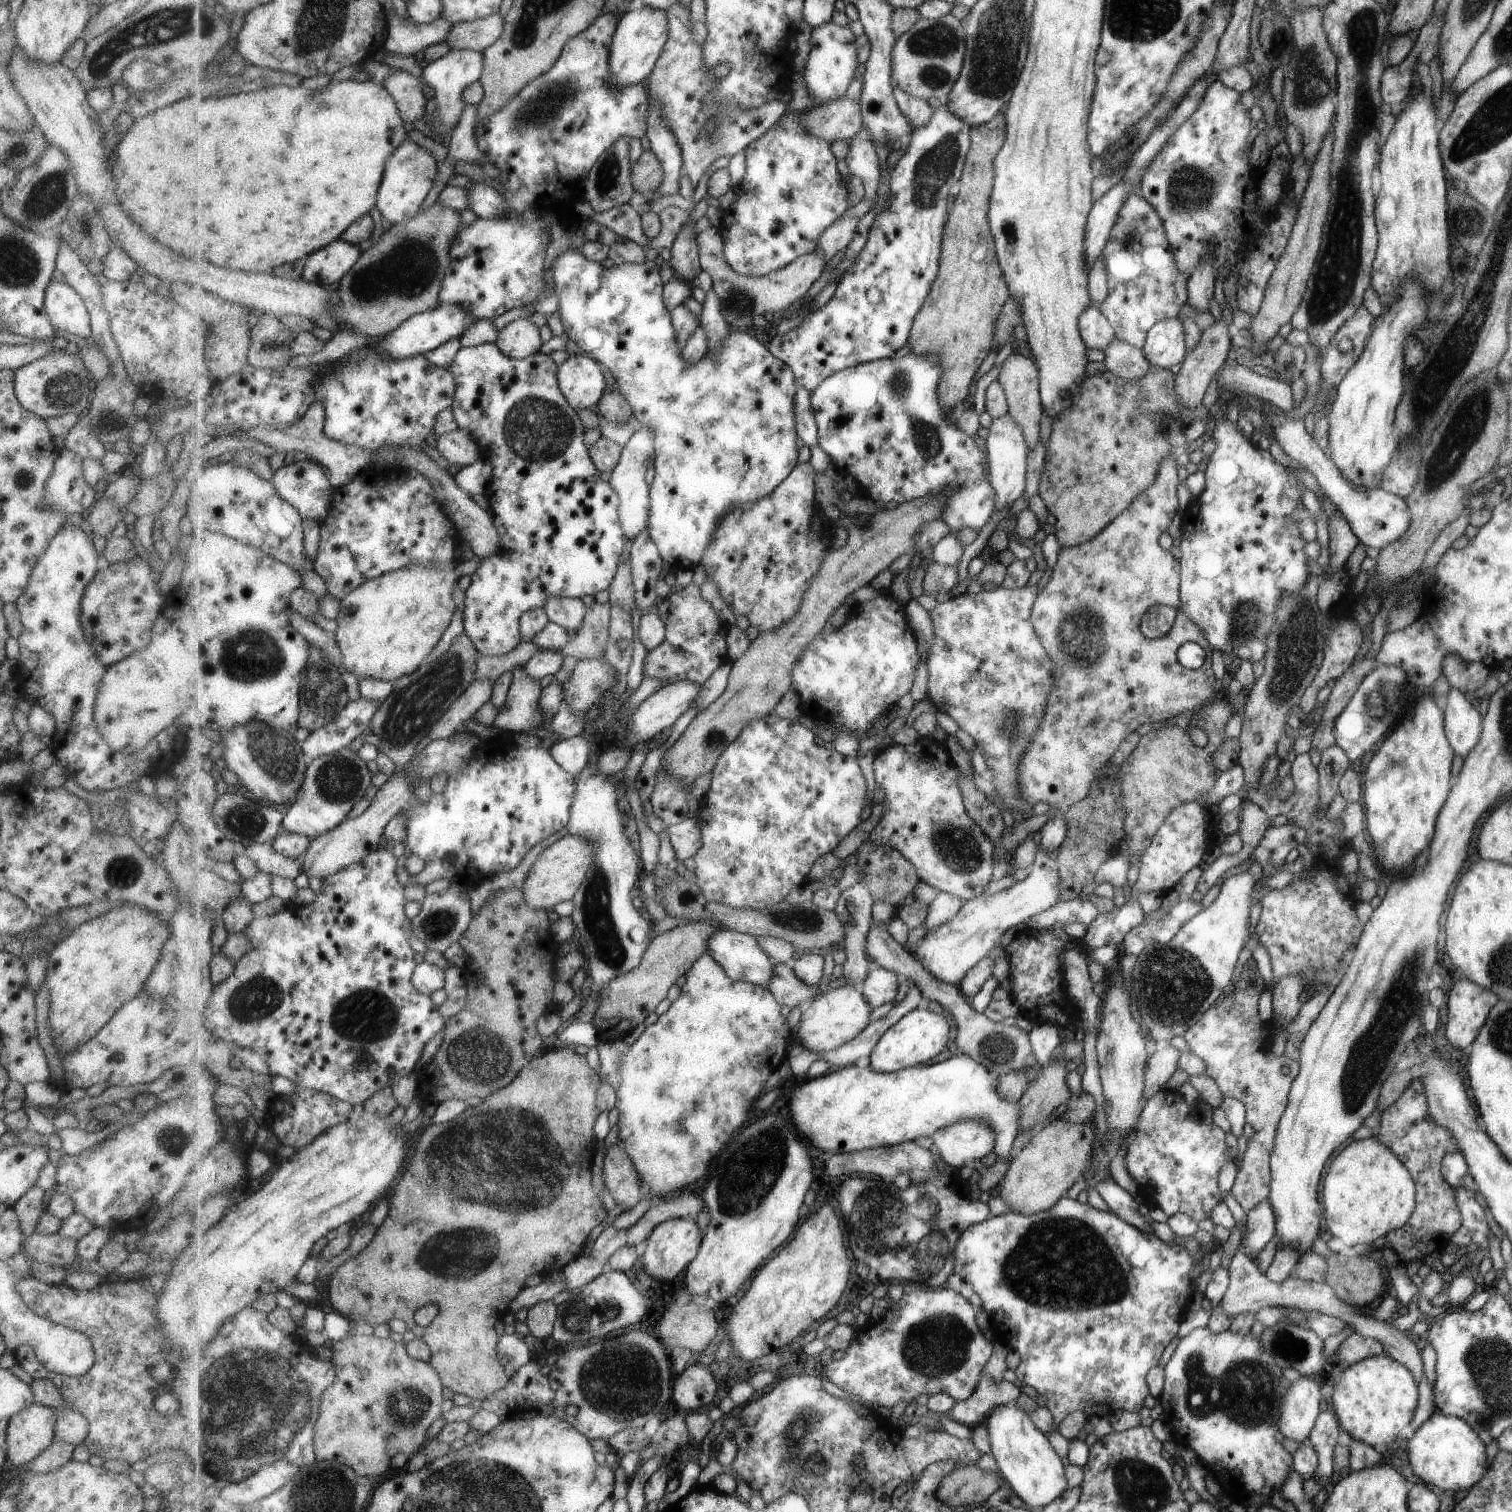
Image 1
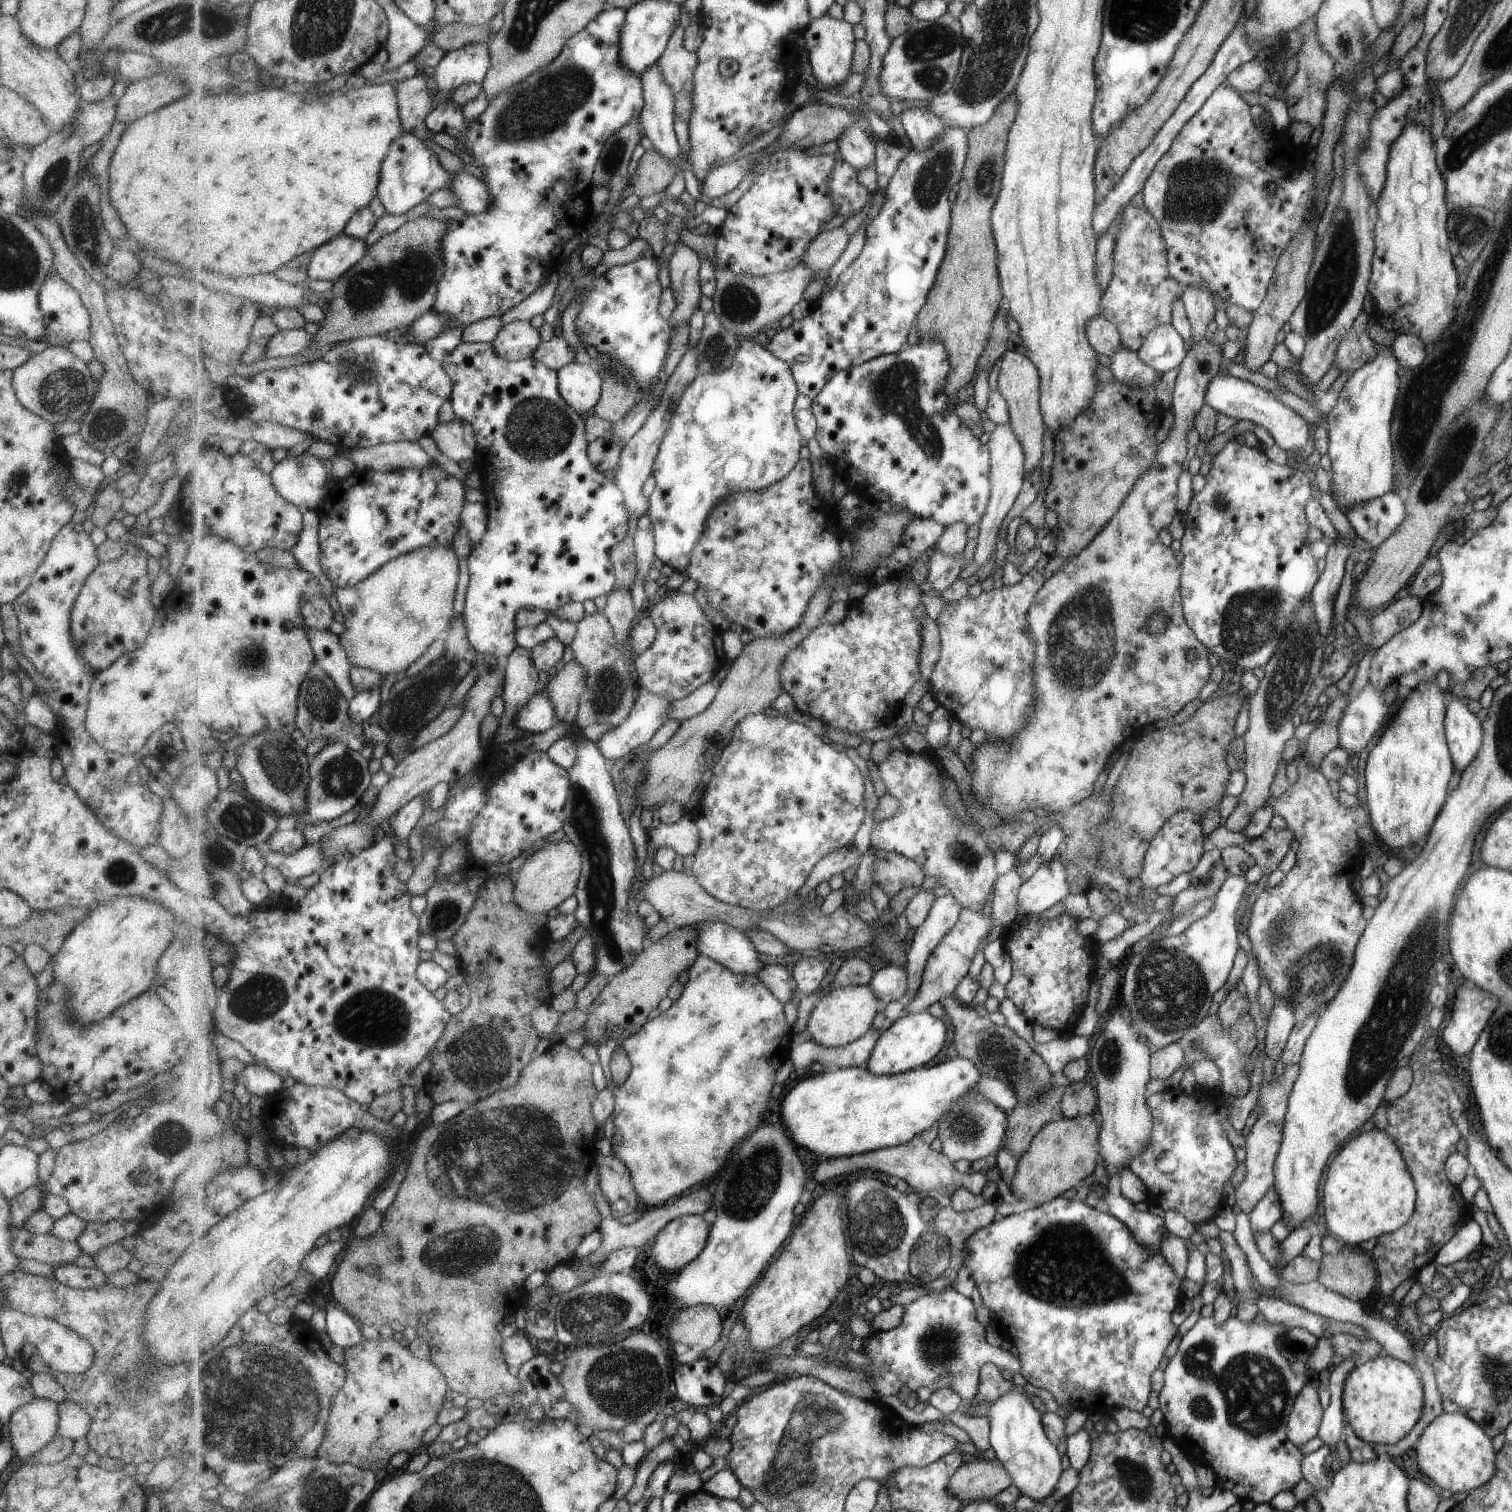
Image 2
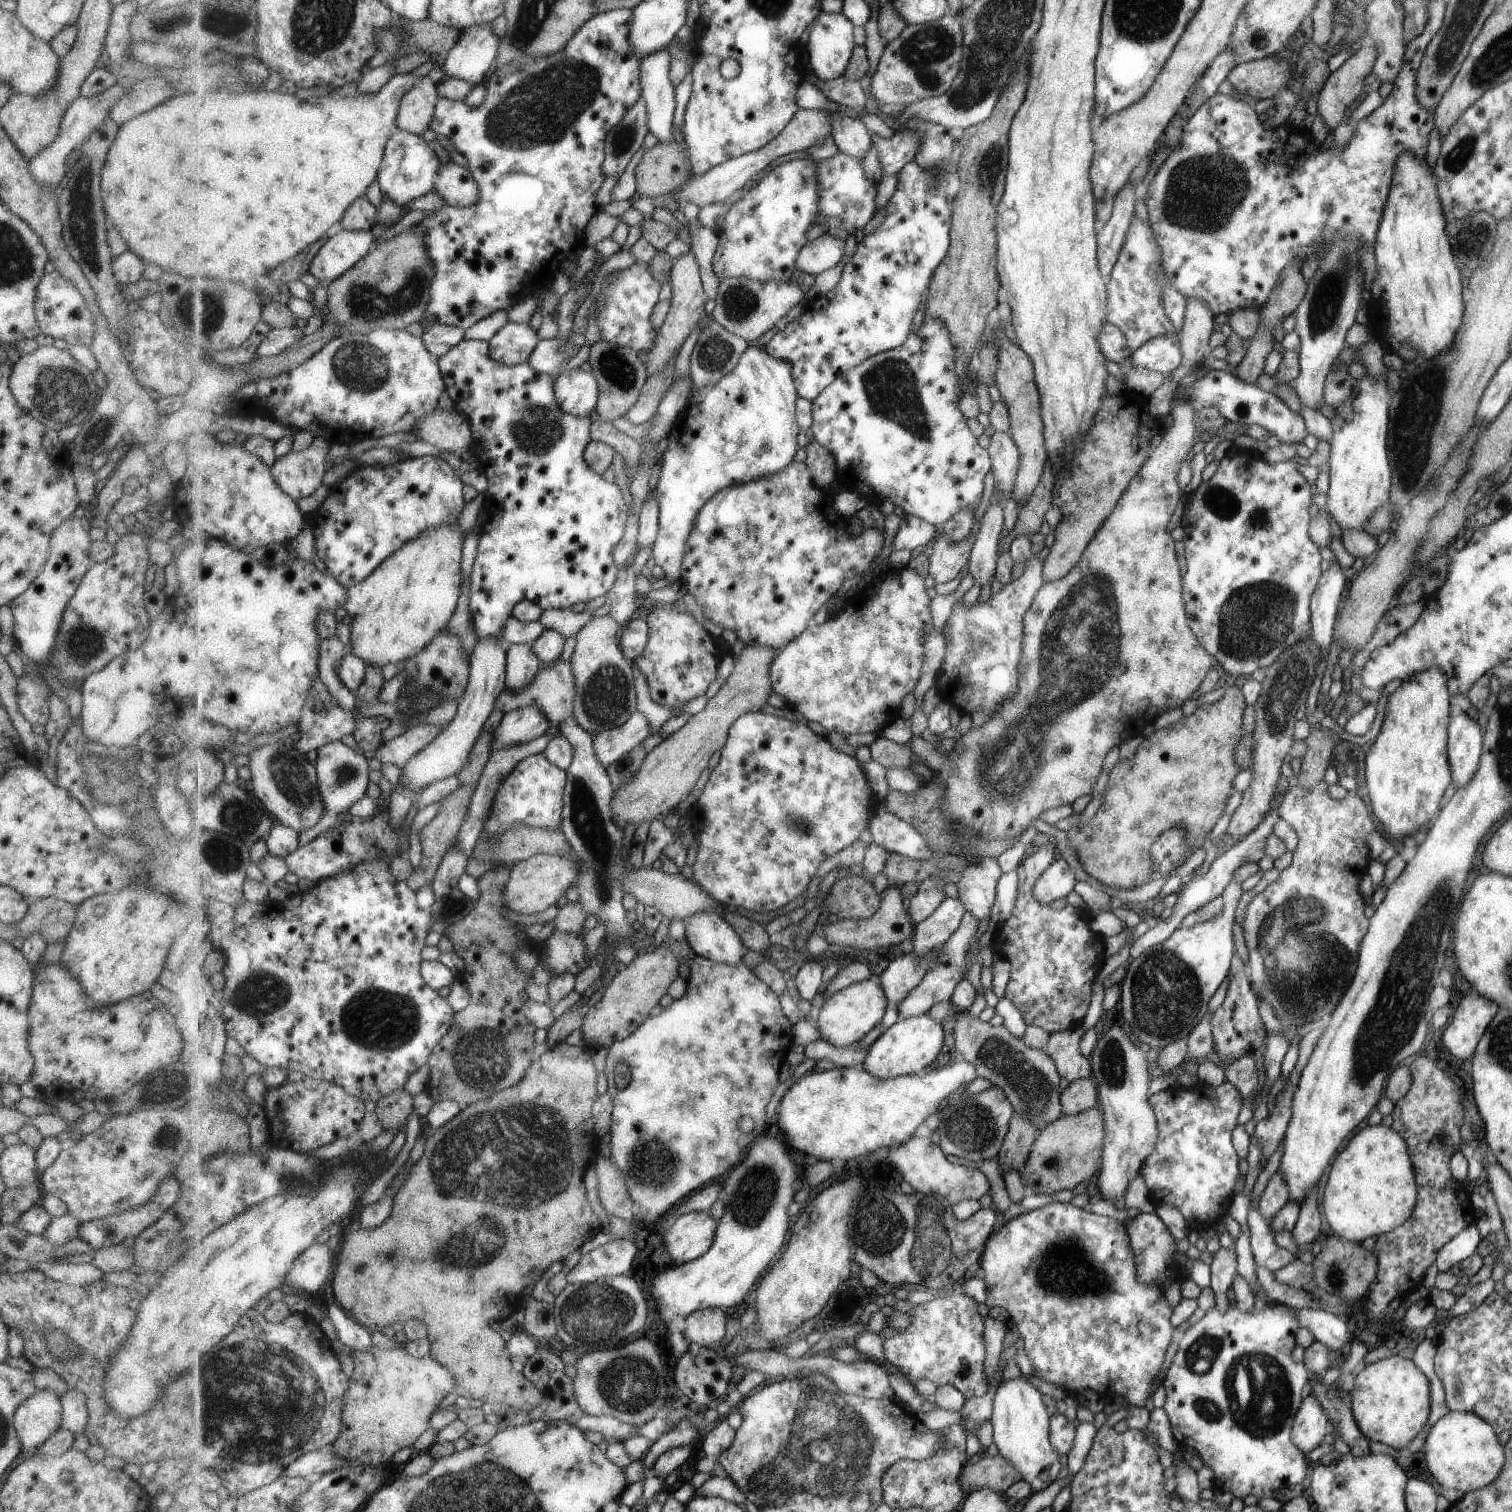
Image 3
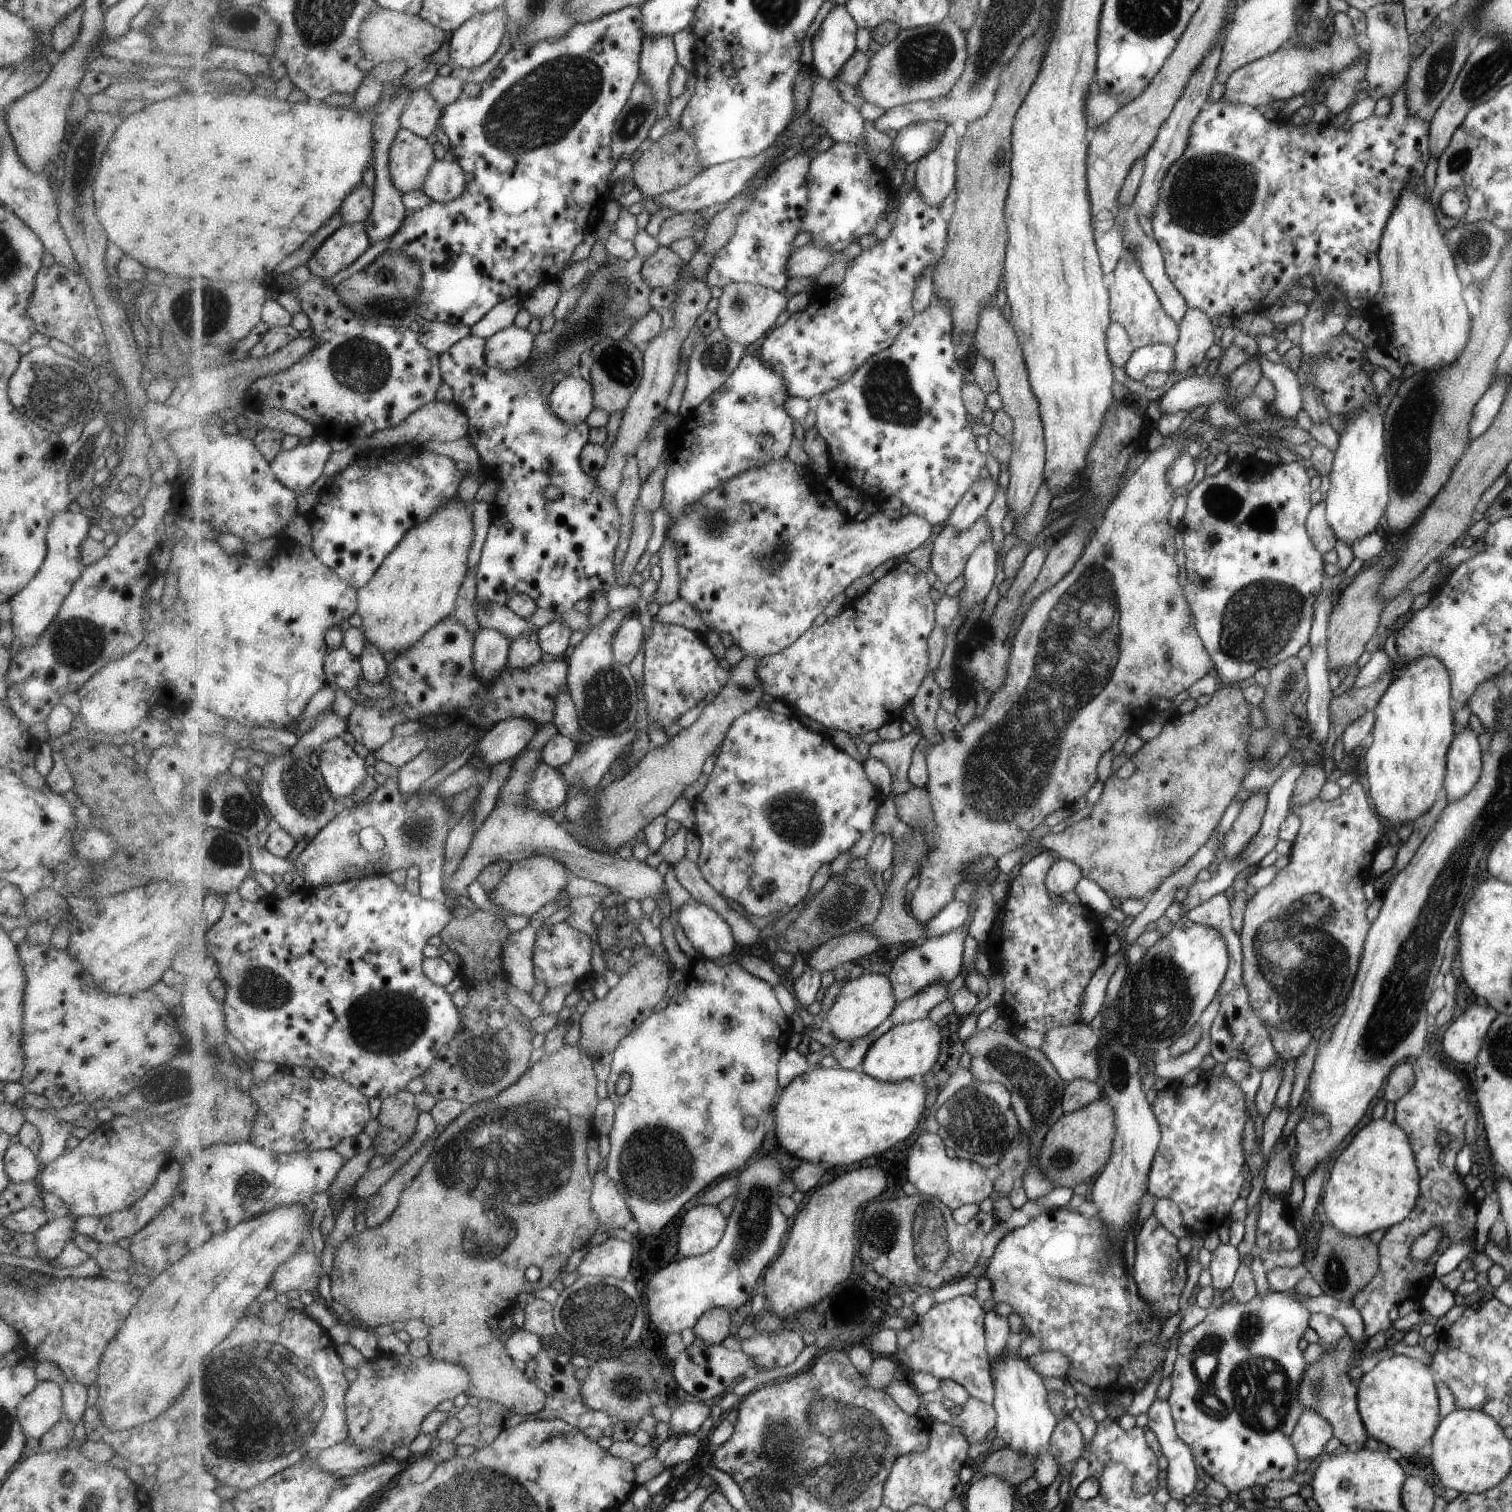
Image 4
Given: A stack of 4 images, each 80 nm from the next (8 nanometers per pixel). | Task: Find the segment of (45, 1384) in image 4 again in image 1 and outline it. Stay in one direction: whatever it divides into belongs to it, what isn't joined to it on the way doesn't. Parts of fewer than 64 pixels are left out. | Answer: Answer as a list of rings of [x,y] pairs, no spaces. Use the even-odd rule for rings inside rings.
[[[35,1402],[9,1417],[6,1428],[6,1459],[25,1467],[54,1440],[56,1413]]]

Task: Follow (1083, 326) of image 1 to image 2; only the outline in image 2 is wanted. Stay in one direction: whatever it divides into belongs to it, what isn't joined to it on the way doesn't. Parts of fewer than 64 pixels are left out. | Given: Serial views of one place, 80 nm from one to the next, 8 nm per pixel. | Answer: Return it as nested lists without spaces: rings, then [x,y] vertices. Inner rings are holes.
[[[1100,316],[1088,322],[1087,337],[1097,354],[1104,354],[1108,357],[1115,354],[1122,346],[1116,326]]]

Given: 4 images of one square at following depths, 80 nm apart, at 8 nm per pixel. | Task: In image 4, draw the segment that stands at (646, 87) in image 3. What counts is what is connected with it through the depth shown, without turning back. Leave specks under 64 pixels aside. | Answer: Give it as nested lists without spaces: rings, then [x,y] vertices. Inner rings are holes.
[[[657,36],[655,40],[644,38],[640,70],[647,86],[655,94],[657,102],[657,120],[667,117],[669,100],[669,78],[673,68],[678,64],[678,52],[674,36]]]

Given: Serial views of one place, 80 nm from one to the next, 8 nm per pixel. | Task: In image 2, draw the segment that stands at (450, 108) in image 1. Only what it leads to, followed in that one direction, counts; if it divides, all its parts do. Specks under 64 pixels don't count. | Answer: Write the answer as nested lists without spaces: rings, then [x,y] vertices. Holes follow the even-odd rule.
[[[490,42],[469,43],[462,49],[455,49],[448,52],[440,59],[440,63],[431,77],[433,87],[439,87],[440,93],[452,100],[452,92],[457,90],[459,85],[465,83],[481,83],[486,79],[487,73],[492,65],[490,53]]]

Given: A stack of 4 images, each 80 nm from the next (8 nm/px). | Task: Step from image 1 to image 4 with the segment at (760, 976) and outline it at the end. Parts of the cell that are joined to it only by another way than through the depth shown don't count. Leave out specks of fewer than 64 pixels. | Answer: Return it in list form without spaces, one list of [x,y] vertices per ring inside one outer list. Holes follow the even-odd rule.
[[[695,899],[684,904],[677,913],[678,924],[693,944],[698,957],[705,959],[729,956],[735,950],[732,926],[723,915]]]

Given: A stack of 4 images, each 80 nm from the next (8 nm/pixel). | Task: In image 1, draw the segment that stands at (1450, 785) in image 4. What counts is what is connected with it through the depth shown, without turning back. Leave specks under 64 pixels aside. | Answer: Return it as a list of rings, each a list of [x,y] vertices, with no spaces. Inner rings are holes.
[[[1449,688],[1445,698],[1445,734],[1452,751],[1464,759],[1480,740],[1481,716],[1466,694]]]

